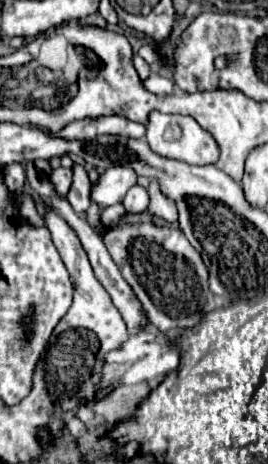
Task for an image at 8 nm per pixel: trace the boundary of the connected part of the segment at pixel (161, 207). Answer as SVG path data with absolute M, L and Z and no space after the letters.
M153 178L151 186L149 186L149 196L151 196L151 204L149 204L149 212L155 216L161 216L165 222L175 222L177 220L177 206L171 198L165 198L165 194L161 194L161 186L159 182Z

